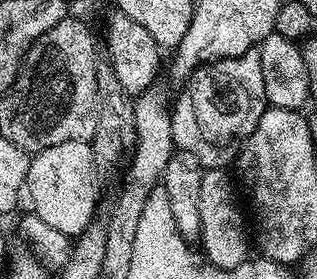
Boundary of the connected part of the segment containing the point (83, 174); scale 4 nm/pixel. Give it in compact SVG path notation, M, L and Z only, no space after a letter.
M88 142L57 143L57 147L45 147L45 151L31 157L25 197L31 200L33 212L49 223L49 227L74 239L87 230L91 221L96 220L95 181L97 174Z

